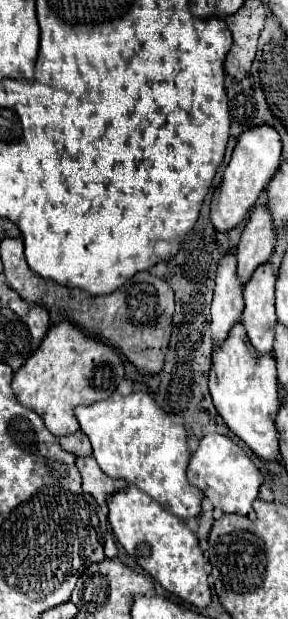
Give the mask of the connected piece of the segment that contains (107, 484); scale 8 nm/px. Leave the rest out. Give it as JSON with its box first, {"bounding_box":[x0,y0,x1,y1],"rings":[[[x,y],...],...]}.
{"bounding_box":[77,457,127,505],"rings":[[[79,457],[77,459],[77,469],[83,477],[83,489],[87,493],[91,493],[99,505],[105,503],[109,495],[127,487],[127,483],[123,479],[107,477],[93,457]]]}

